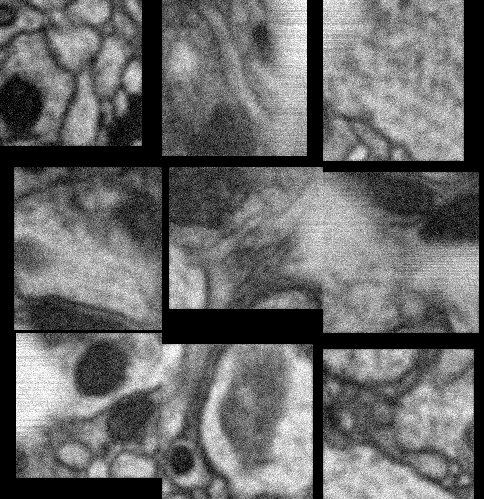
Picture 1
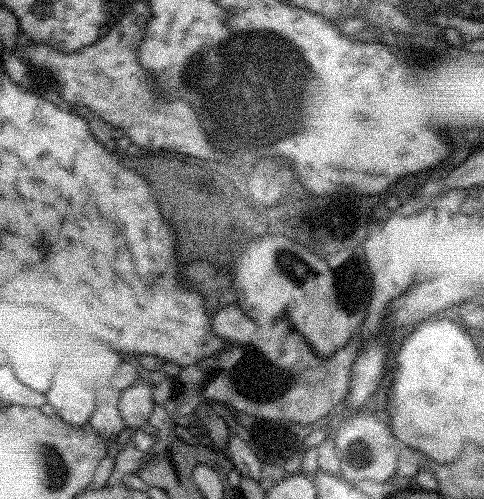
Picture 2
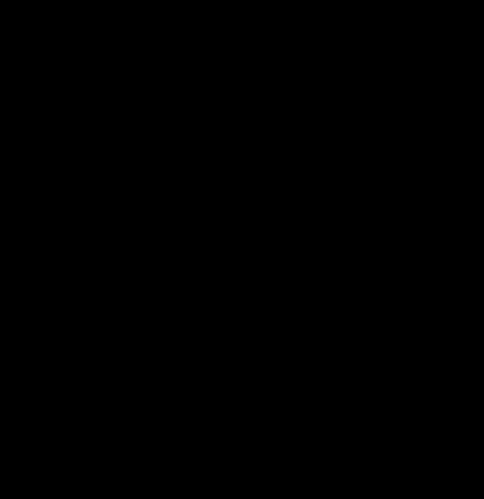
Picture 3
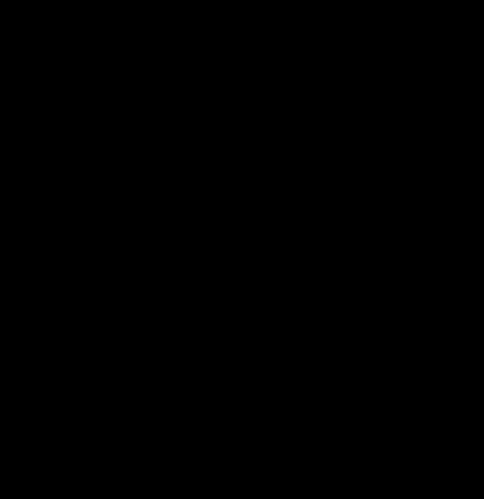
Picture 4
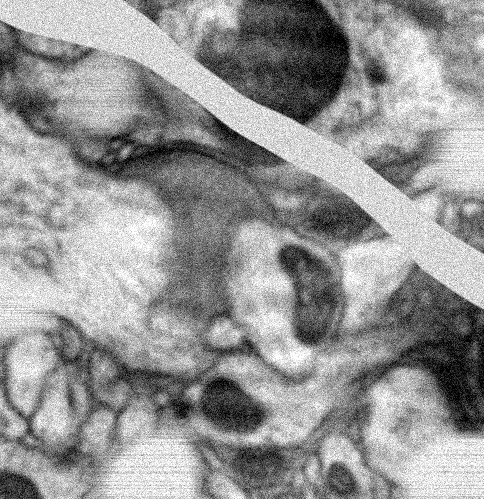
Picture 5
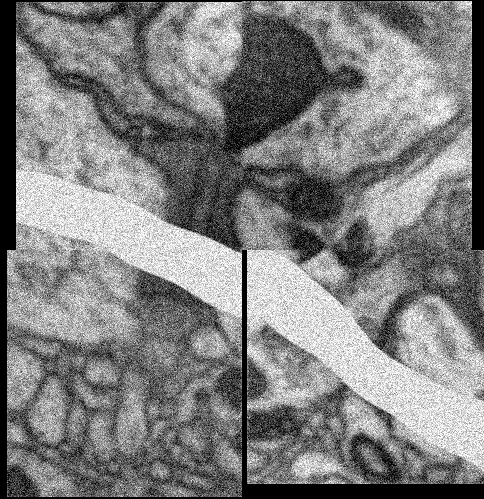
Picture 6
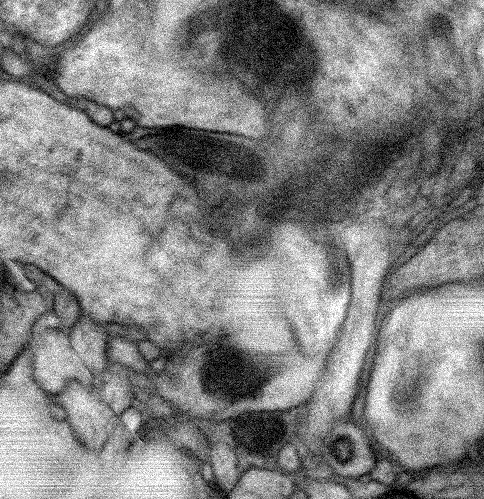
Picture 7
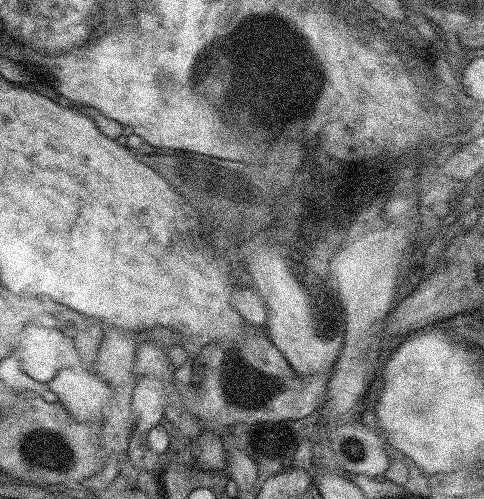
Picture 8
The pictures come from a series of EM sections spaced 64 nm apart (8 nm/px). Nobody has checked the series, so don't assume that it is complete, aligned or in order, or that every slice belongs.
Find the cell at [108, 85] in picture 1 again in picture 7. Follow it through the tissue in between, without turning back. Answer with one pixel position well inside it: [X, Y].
[116, 397]

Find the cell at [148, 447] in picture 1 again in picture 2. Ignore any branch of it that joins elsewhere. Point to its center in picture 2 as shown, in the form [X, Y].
[310, 460]

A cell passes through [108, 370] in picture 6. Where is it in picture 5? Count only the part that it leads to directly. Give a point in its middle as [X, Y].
[103, 368]

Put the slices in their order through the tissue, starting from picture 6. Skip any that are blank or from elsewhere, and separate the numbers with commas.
6, 5, 2, 8, 7, 1

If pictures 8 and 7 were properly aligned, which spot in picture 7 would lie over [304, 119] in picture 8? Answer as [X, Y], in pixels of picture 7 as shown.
[301, 95]

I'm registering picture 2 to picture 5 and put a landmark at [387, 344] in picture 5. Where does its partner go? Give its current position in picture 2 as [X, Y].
[414, 305]

